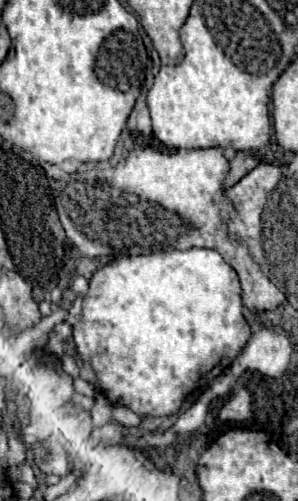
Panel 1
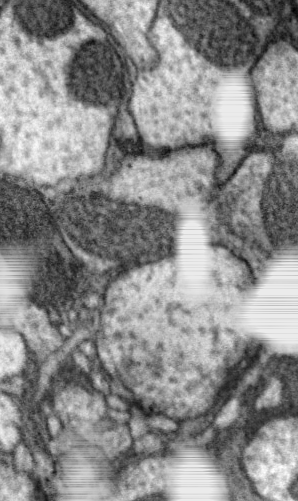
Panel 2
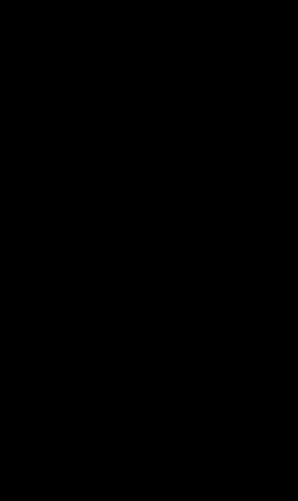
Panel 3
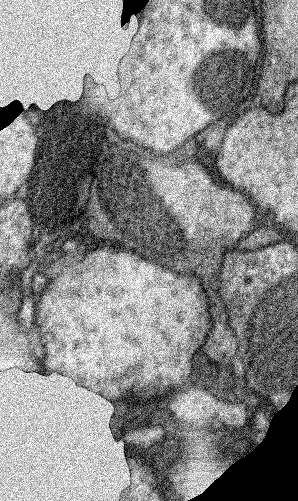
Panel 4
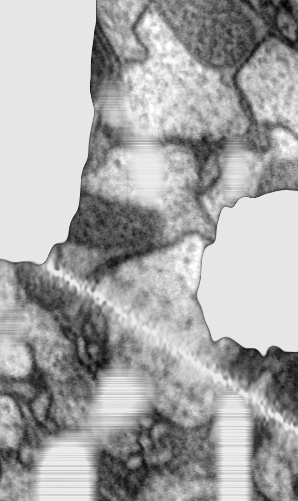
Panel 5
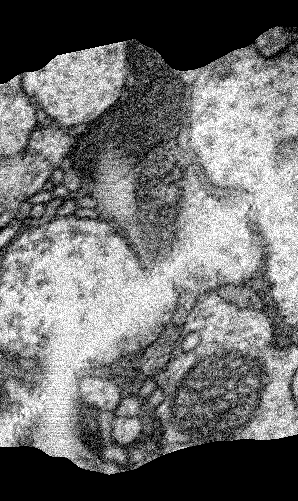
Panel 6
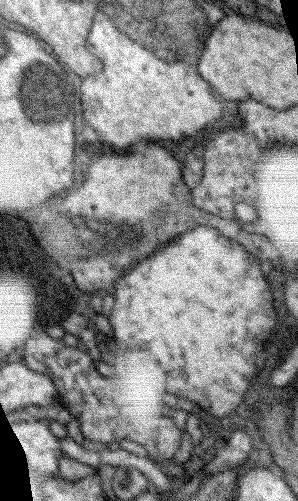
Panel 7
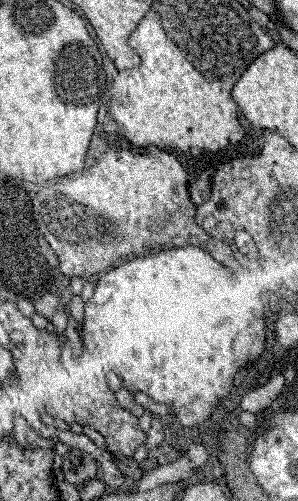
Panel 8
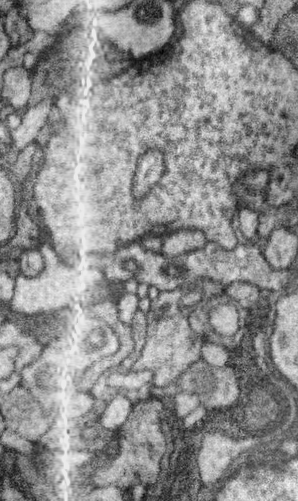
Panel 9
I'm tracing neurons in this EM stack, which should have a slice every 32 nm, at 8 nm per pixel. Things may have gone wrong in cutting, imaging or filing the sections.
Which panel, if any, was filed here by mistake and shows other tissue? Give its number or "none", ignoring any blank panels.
9

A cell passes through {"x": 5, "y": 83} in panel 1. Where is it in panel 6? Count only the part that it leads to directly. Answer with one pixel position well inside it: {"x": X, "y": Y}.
{"x": 292, "y": 122}

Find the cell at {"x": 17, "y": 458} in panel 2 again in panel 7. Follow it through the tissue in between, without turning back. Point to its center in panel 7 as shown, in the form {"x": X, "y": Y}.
{"x": 69, "y": 469}

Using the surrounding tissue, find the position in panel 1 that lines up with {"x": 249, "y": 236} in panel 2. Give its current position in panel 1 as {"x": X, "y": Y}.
{"x": 243, "y": 246}

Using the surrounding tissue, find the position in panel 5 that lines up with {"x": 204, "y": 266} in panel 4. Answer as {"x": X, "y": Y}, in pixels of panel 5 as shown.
{"x": 192, "y": 221}

